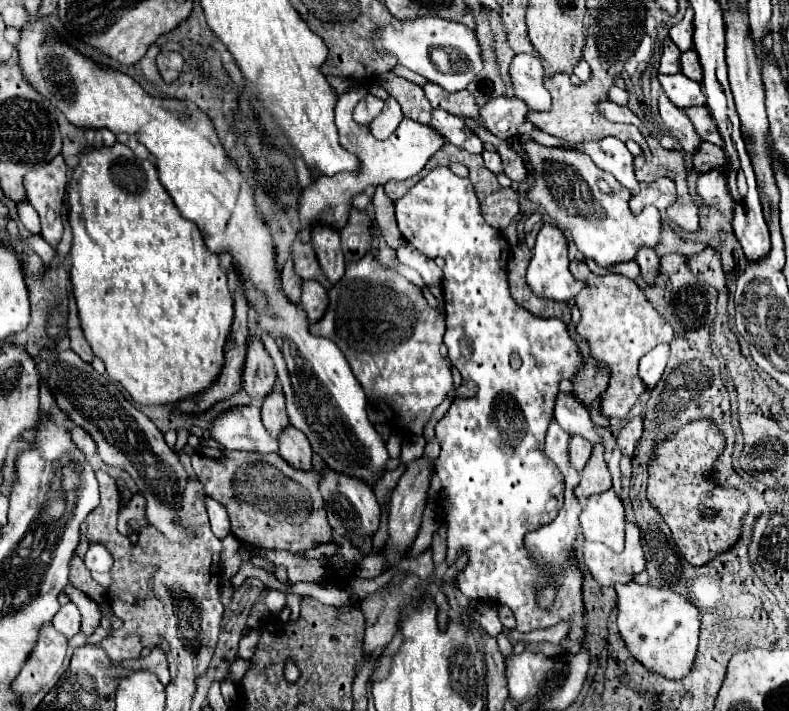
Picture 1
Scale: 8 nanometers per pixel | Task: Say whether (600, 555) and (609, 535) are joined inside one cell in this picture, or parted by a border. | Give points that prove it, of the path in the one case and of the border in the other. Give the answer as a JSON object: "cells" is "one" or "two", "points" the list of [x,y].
{"cells":"two","points":[[585,541],[605,545],[607,546],[607,548],[610,548],[613,552],[621,553],[624,550],[624,529],[626,522]]}

